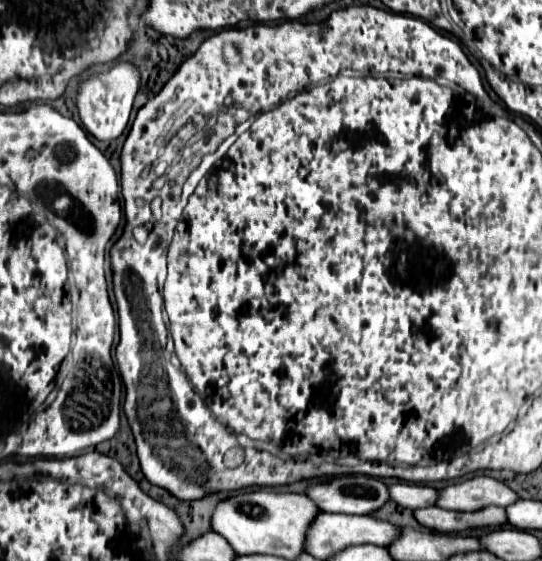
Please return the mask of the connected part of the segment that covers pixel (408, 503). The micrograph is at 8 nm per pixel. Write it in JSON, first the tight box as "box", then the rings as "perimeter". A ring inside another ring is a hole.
{"box":[389,483,437,509],"perimeter":[[[393,483],[389,485],[389,497],[405,509],[419,509],[435,503],[437,489],[417,483]]]}

